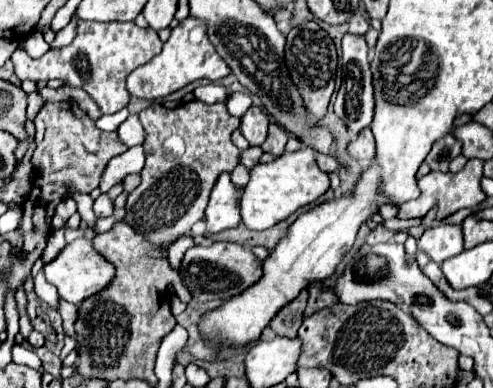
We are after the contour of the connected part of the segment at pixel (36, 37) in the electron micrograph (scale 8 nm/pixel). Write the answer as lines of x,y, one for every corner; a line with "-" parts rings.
34,30
24,42
22,42
22,46
26,48
26,52
28,52
28,56
30,58
40,58
40,56
44,56
48,50
50,50
50,46
44,42
44,38
42,38
42,32
38,32
38,30

